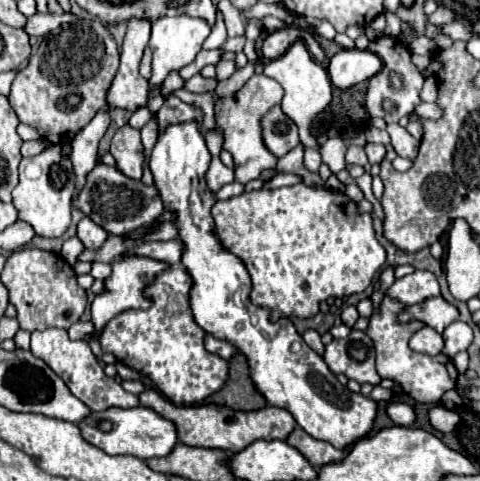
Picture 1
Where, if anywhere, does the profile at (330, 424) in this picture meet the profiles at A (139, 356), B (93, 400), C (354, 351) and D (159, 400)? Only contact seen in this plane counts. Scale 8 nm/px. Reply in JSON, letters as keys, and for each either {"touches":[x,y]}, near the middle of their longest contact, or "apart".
{"A":{"touches":[189,300]},"B":"apart","C":{"touches":[328,366]},"D":{"touches":[287,410]}}

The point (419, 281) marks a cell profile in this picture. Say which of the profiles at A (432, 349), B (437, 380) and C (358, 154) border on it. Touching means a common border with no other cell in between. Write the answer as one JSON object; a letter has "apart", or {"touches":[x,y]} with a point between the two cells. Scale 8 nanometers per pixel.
{"A":"apart","B":{"touches":[396,299]},"C":"apart"}

